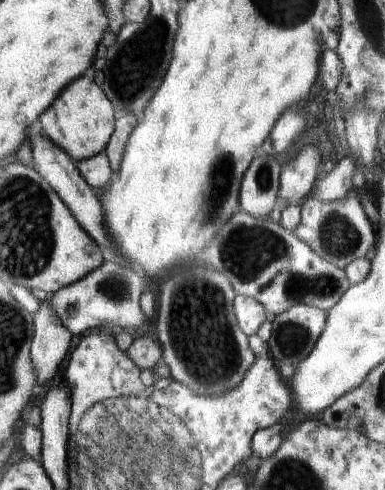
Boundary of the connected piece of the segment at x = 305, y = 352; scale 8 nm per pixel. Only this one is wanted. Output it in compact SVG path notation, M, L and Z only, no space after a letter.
M304 303L292 305L288 310L277 314L272 321L272 332L267 340L272 360L277 364L296 367L301 360L304 360L312 352L316 341L324 330L326 319L327 313L322 309Z

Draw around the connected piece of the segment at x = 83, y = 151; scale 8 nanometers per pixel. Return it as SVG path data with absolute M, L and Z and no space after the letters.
M82 75L76 81L70 82L54 99L52 106L39 116L45 138L64 150L74 162L105 150L108 139L116 128L116 119L112 103L90 75Z

